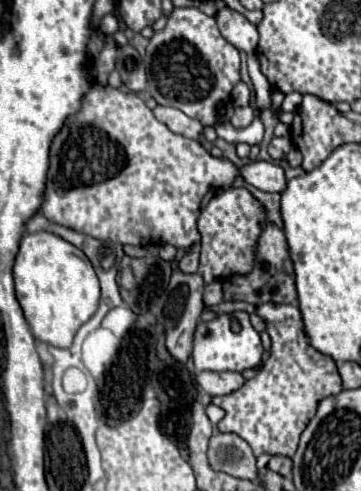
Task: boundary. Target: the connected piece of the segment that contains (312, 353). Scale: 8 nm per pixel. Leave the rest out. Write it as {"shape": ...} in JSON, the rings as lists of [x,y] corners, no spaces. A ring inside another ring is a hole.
{"shape":[[[267,302],[257,306],[257,314],[267,322],[271,356],[263,370],[255,378],[247,380],[243,388],[227,396],[213,398],[213,404],[227,412],[219,422],[219,432],[239,434],[251,446],[255,456],[269,452],[291,458],[297,450],[301,430],[305,430],[317,412],[317,404],[327,396],[339,394],[343,384],[335,360],[309,344],[299,306]]]}

